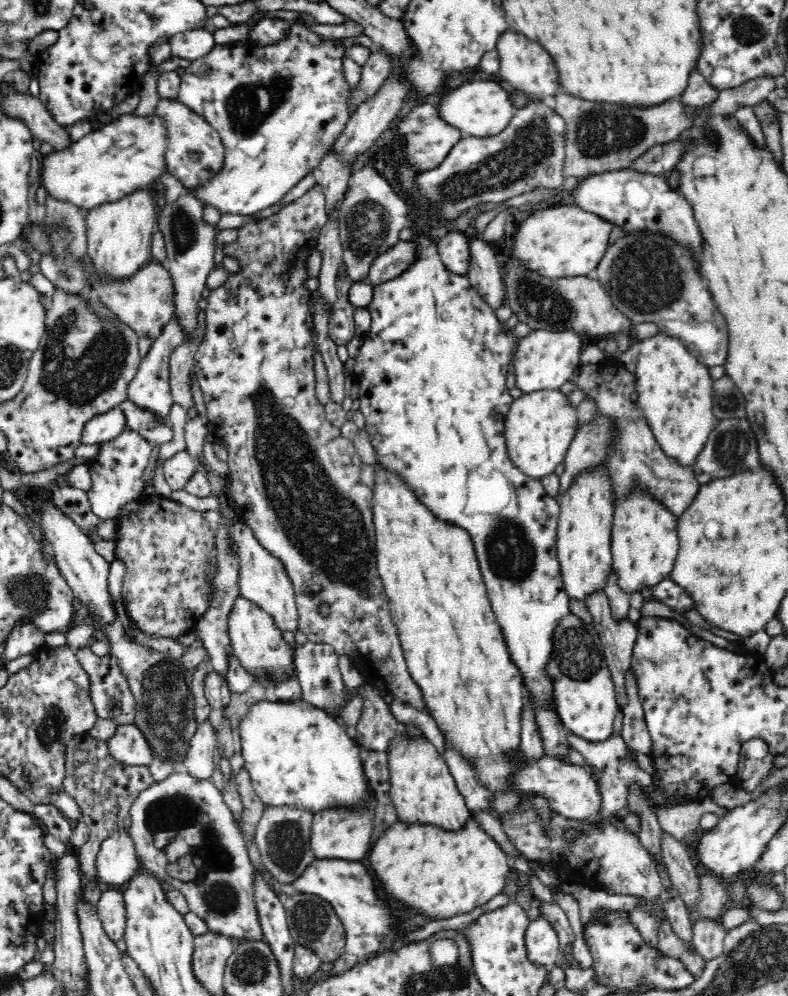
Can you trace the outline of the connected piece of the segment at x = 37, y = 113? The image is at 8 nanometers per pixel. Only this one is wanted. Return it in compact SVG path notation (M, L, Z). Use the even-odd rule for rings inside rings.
M10 87L9 95L5 96L4 107L25 120L32 136L41 140L45 148L59 149L72 142L68 133L50 116L38 97L28 92L23 94L15 87Z

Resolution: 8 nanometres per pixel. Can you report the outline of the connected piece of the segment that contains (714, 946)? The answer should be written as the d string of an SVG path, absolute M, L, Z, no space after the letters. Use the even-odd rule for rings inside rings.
M699 921L692 927L693 948L704 960L720 956L727 931L718 921Z

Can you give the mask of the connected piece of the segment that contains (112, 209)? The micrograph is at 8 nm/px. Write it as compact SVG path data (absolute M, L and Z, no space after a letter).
M148 185L126 193L121 199L106 201L87 211L84 217L87 254L94 259L102 276L125 277L152 260L151 238L156 230L157 214L154 196Z

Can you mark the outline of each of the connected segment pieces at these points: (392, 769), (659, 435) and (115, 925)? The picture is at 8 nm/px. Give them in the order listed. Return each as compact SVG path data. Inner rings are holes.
M400 725L391 737L387 749L389 772L389 796L397 812L397 818L406 822L430 822L445 829L459 829L471 817L471 810L458 790L455 778L447 767L443 753L423 733L406 732Z
M662 332L651 338L634 339L616 358L634 377L636 404L643 411L646 422L661 448L668 456L676 457L678 463L692 466L696 455L706 446L706 440L716 424L712 411L713 381L710 378L709 367L702 364L687 343L679 337Z
M120 887L104 889L96 903L108 937L114 942L122 939L126 930L127 913Z

